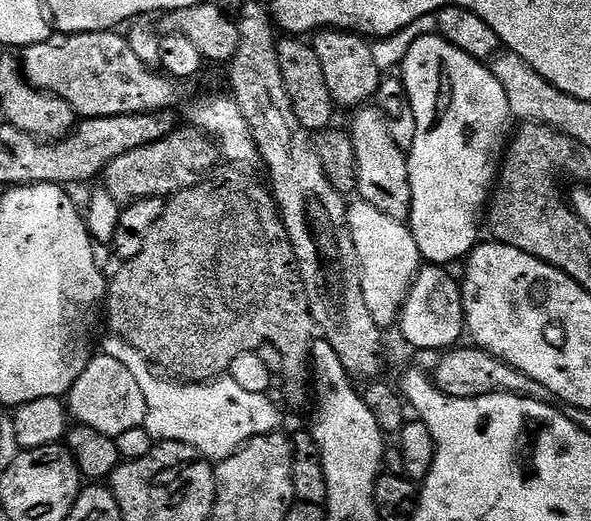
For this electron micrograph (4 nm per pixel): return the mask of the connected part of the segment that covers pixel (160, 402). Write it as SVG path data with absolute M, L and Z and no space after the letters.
M107 335L100 348L101 355L116 358L120 366L128 366L128 374L136 378L140 394L144 394L146 407L145 430L155 441L175 440L187 443L211 462L227 460L243 444L257 436L277 432L283 426L279 405L269 401L267 393L251 394L229 378L219 378L205 382L190 382L183 392L174 396L175 381L169 375L155 370L150 361L140 354L121 336Z

